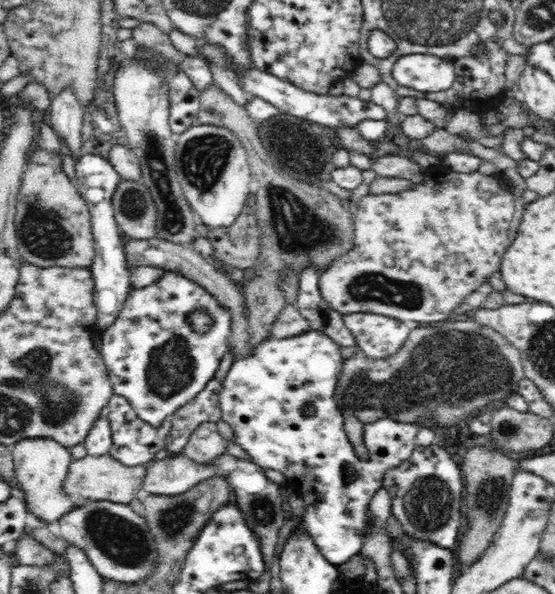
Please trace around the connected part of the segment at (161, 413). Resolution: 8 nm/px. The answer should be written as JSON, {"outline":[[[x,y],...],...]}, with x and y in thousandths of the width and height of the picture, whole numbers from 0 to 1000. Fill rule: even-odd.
{"outline":[[[301,455],[274,478],[240,485],[232,492],[223,519],[207,540],[189,557],[182,557],[178,591],[204,650],[204,663],[225,668],[250,705],[283,721],[301,702],[312,700],[326,685],[351,672],[384,638],[405,601],[405,591],[413,586],[411,571],[416,561],[418,529],[382,493],[339,466],[319,461],[315,455]],[[353,520],[369,522],[384,535],[380,551],[369,561],[355,561],[335,540],[339,527]]]}

